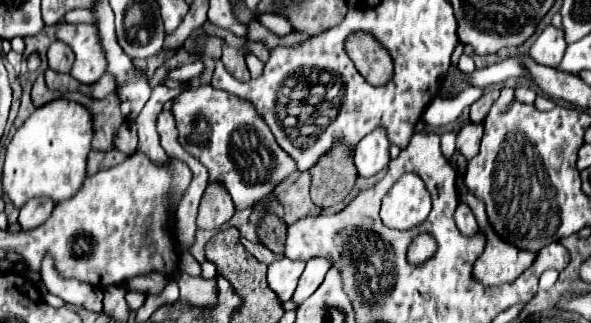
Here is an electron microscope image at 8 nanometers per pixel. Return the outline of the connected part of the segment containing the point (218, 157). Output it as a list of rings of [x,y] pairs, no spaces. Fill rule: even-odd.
[[[200,86],[198,90],[182,92],[174,100],[172,112],[180,128],[178,140],[186,152],[208,168],[210,180],[224,182],[236,204],[236,210],[260,204],[284,178],[298,170],[294,160],[278,146],[262,116],[244,98],[226,94],[212,86]]]

